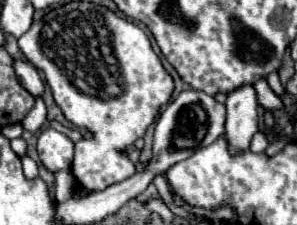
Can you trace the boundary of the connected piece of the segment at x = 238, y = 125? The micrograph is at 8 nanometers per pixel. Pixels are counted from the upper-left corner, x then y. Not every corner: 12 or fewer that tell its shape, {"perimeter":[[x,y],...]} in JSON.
{"perimeter":[[254,87],[226,99],[224,137],[232,155],[258,133]]}

